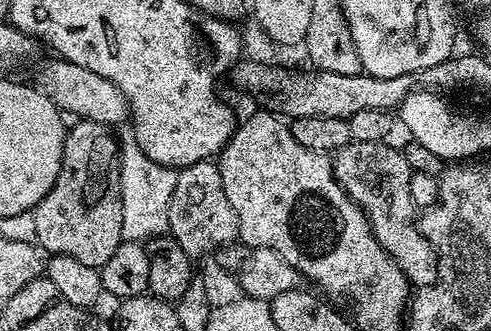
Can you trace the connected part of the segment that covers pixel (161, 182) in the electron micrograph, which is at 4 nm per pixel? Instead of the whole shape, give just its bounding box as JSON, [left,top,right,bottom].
[116,124,178,242]

